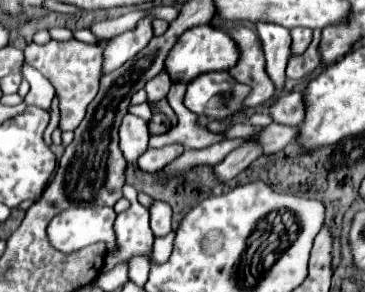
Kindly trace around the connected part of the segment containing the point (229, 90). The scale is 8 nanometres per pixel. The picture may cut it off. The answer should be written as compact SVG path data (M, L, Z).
M210 71L188 83L184 105L196 115L226 119L244 109L250 87L238 83L228 71Z

